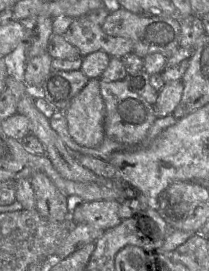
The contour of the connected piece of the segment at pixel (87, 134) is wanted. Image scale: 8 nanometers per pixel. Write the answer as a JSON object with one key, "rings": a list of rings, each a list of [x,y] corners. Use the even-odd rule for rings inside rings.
{"rings":[[[92,78],[72,99],[63,113],[73,140],[85,147],[98,146],[106,137],[104,132],[105,103],[100,91],[100,79]]]}

